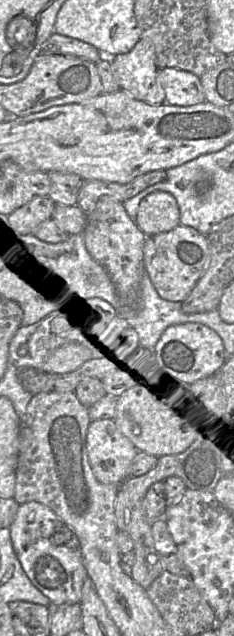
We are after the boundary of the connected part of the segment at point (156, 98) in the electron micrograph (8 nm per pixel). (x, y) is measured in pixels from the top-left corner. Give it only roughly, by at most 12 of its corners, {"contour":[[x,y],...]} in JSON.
{"contour":[[141,37],[110,63],[120,90],[150,105],[165,102],[155,48]]}

